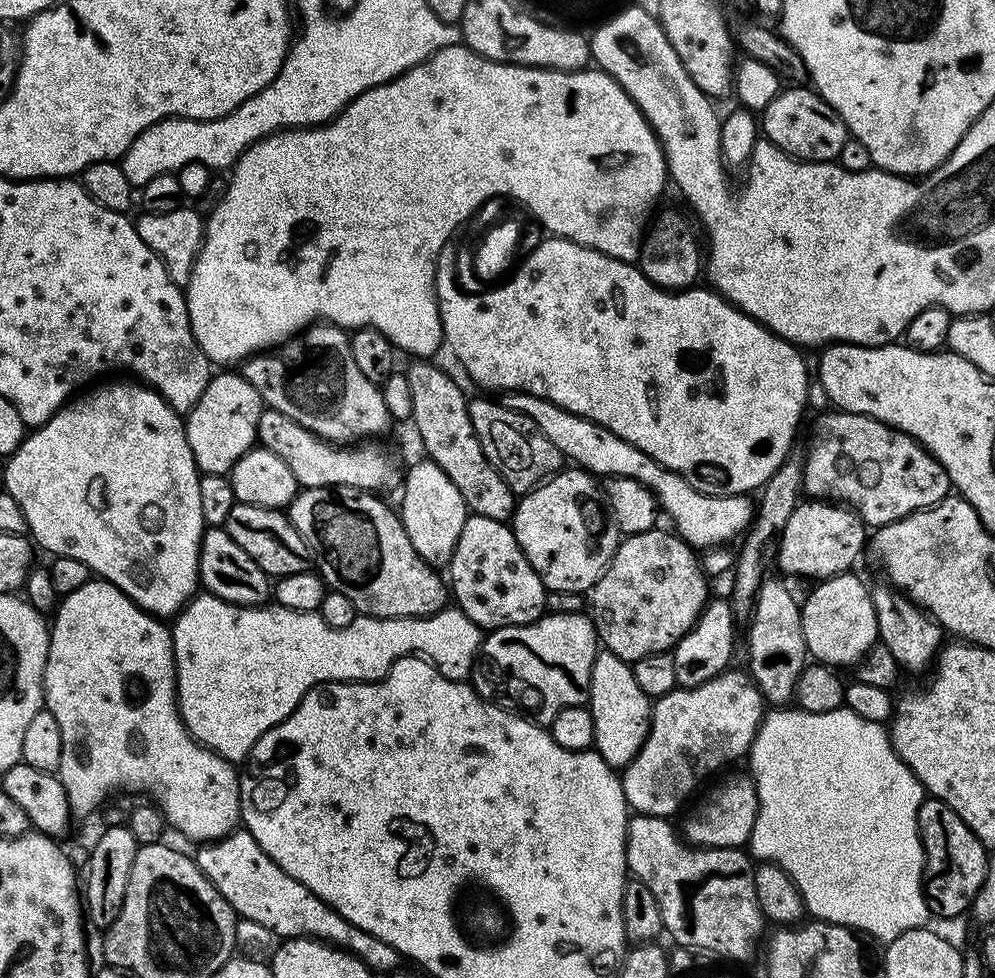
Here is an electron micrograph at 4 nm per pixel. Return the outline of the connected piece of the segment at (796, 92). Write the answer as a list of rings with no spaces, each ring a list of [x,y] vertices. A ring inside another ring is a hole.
[[[788,86],[779,91],[762,111],[762,132],[767,143],[777,144],[788,156],[814,164],[839,161],[840,151],[850,139],[844,119],[808,86]]]

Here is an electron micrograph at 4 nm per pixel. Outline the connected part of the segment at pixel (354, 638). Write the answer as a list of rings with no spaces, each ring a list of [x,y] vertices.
[[[197,594],[180,609],[171,625],[171,630],[172,649],[176,659],[176,703],[180,706],[180,716],[184,720],[184,725],[188,727],[188,732],[198,744],[203,744],[210,751],[216,752],[223,760],[233,762],[247,761],[248,754],[258,742],[258,738],[262,738],[262,734],[266,734],[266,730],[270,730],[284,721],[298,706],[298,702],[302,702],[305,694],[316,684],[330,684],[333,680],[343,680],[345,682],[382,680],[392,669],[394,661],[413,654],[419,654],[421,657],[431,660],[446,678],[464,682],[469,679],[468,675],[472,672],[472,663],[475,662],[476,655],[479,657],[482,652],[482,629],[474,622],[470,622],[470,618],[466,618],[466,614],[455,606],[446,606],[441,612],[435,612],[433,616],[403,616],[393,620],[378,618],[377,616],[357,615],[356,620],[350,622],[350,626],[335,628],[334,626],[326,626],[326,622],[315,612],[295,612],[289,608],[279,606],[243,608],[211,594]]]

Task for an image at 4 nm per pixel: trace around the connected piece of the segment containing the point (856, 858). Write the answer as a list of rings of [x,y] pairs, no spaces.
[[[780,706],[775,710],[765,711],[764,719],[756,728],[756,737],[752,743],[750,775],[756,783],[758,794],[758,818],[754,822],[750,852],[757,861],[777,864],[782,871],[796,884],[805,905],[816,904],[815,919],[824,920],[828,924],[841,924],[843,928],[851,928],[857,933],[869,932],[876,940],[887,942],[906,934],[906,930],[923,928],[929,923],[928,902],[924,898],[924,847],[918,830],[918,810],[926,798],[920,779],[906,766],[906,762],[892,745],[889,729],[878,722],[866,722],[866,718],[858,718],[846,706],[830,710],[826,714],[810,714],[801,712],[795,706]]]

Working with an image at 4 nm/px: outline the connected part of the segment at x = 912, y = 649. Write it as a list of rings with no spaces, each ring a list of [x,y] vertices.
[[[881,582],[871,589],[872,605],[876,615],[876,634],[879,643],[894,654],[897,664],[907,673],[931,669],[946,640],[946,633],[919,604],[905,596],[899,588]]]

